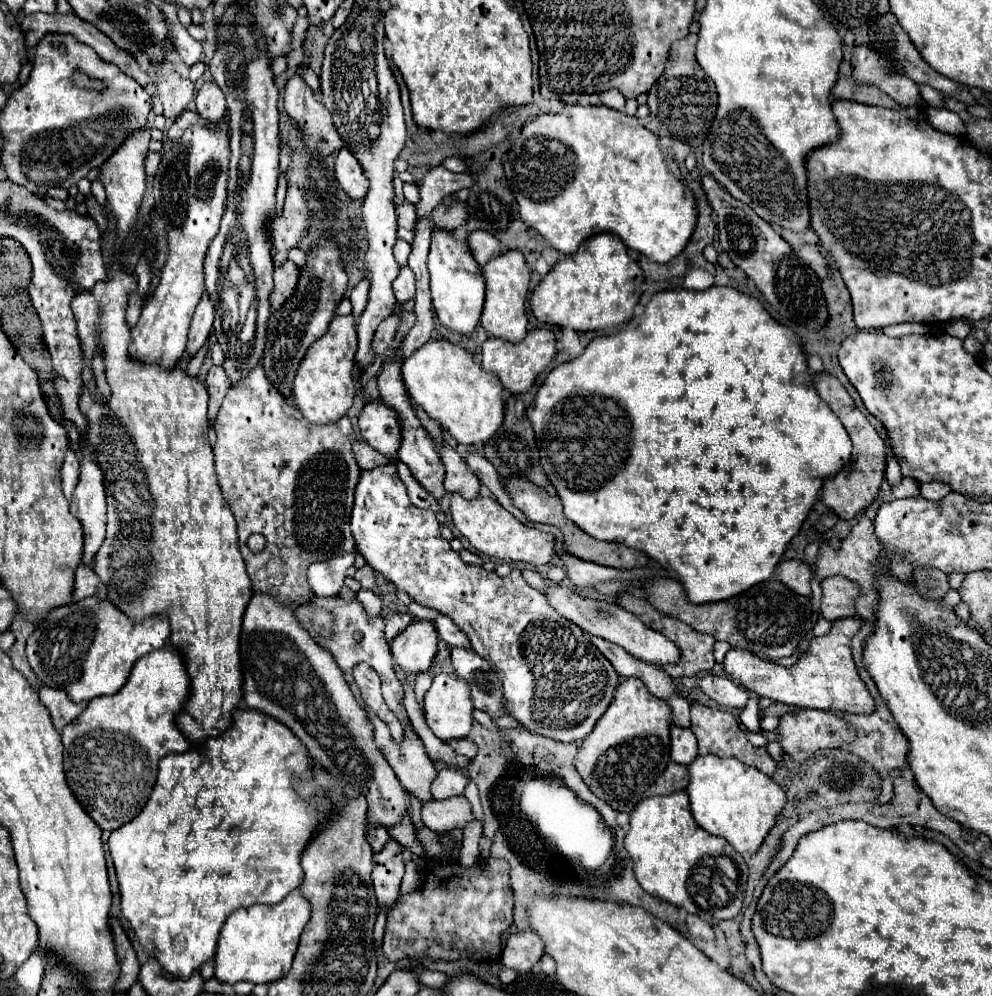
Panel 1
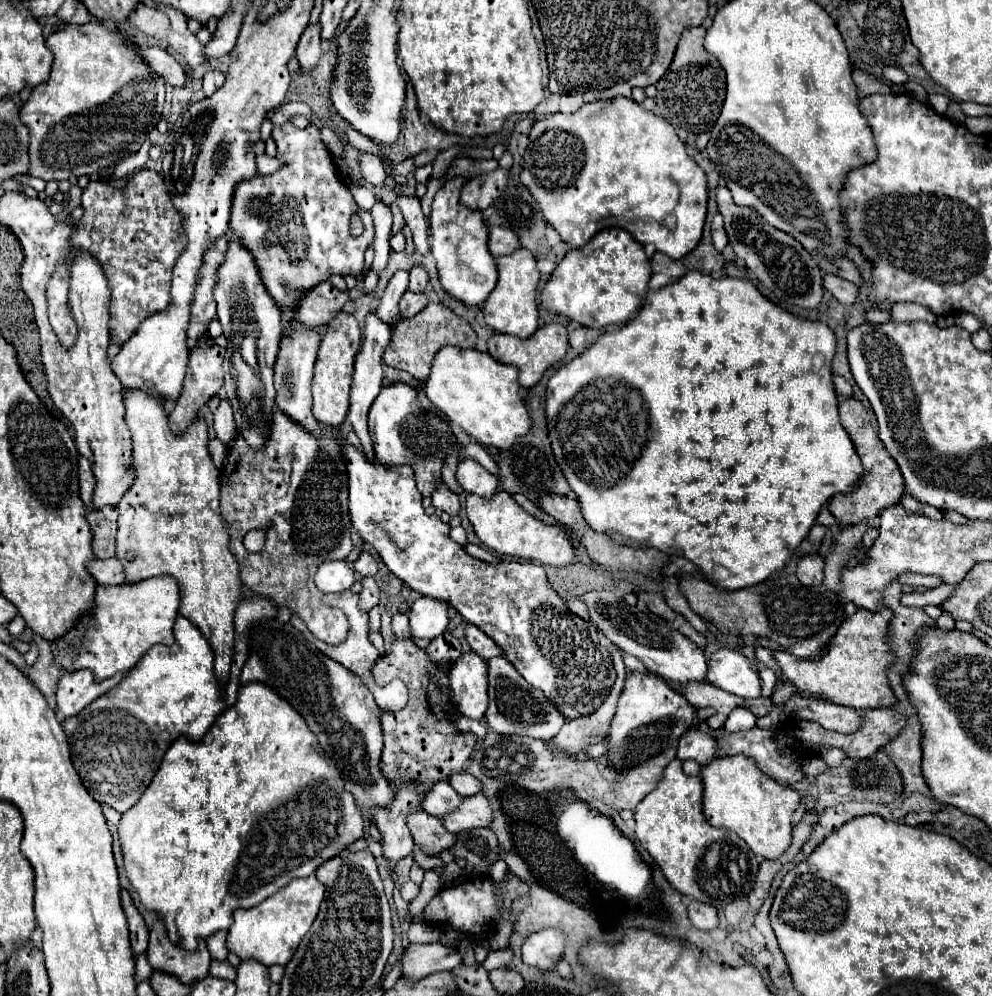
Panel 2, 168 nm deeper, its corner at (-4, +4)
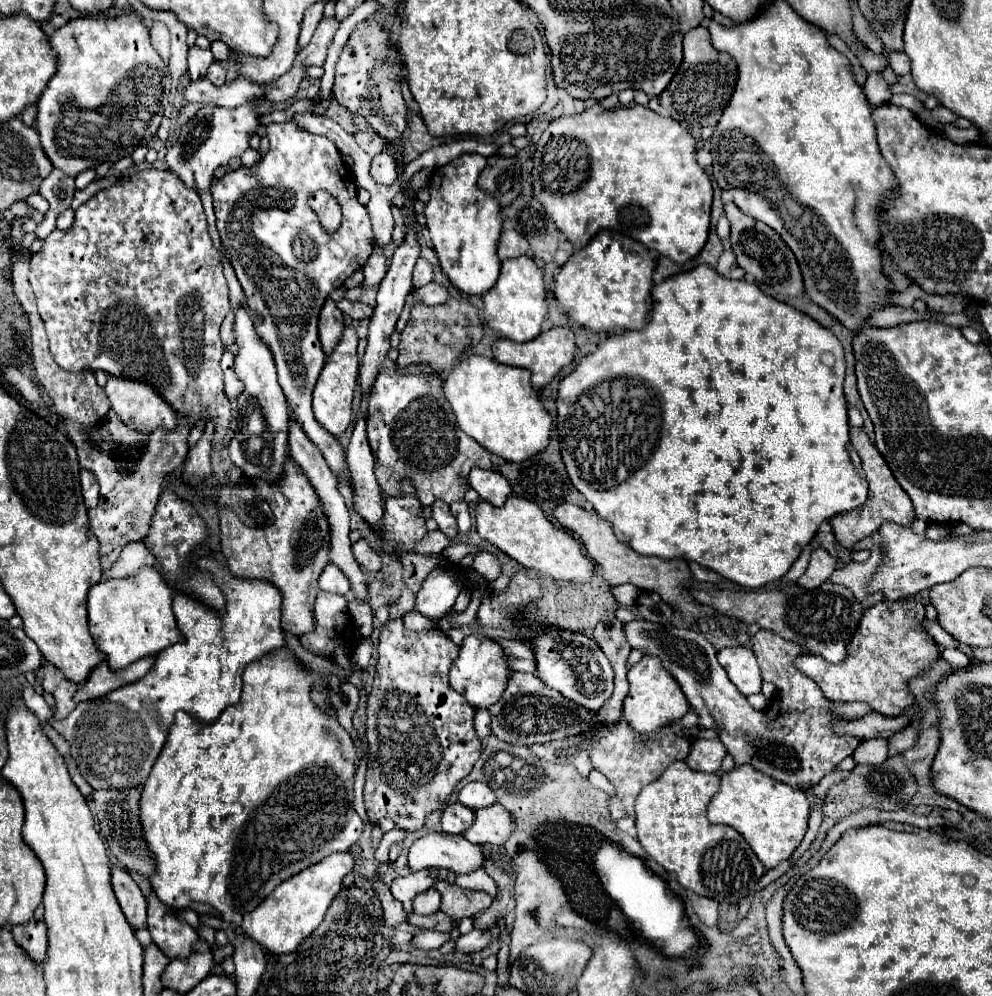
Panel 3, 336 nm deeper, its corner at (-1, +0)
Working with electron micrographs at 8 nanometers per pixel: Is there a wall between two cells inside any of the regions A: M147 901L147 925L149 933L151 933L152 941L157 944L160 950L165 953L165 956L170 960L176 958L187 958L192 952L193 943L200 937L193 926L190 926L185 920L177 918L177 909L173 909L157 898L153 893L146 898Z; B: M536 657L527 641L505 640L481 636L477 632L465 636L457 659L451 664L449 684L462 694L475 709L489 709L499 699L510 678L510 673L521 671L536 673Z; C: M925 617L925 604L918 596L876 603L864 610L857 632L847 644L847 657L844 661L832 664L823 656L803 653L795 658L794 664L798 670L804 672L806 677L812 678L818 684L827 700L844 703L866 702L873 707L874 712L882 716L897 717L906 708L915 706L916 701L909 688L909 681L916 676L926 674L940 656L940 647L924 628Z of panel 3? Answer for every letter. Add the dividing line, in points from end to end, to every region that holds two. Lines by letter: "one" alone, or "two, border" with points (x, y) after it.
A: one
B: two, border (498, 639), (497, 641), (507, 657), (509, 667), (513, 671)
C: one

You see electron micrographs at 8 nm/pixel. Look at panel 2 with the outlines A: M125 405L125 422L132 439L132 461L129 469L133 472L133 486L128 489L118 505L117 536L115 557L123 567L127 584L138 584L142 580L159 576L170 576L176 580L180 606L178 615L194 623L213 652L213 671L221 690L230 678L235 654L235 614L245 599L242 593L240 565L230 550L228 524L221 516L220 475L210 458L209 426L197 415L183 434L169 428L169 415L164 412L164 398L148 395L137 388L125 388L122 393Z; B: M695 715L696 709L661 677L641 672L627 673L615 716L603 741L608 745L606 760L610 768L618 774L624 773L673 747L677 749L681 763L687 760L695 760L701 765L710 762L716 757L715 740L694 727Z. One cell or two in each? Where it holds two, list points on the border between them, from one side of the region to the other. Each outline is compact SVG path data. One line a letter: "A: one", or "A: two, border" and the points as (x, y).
A: one
B: two, border (693, 726), (678, 739), (676, 747)

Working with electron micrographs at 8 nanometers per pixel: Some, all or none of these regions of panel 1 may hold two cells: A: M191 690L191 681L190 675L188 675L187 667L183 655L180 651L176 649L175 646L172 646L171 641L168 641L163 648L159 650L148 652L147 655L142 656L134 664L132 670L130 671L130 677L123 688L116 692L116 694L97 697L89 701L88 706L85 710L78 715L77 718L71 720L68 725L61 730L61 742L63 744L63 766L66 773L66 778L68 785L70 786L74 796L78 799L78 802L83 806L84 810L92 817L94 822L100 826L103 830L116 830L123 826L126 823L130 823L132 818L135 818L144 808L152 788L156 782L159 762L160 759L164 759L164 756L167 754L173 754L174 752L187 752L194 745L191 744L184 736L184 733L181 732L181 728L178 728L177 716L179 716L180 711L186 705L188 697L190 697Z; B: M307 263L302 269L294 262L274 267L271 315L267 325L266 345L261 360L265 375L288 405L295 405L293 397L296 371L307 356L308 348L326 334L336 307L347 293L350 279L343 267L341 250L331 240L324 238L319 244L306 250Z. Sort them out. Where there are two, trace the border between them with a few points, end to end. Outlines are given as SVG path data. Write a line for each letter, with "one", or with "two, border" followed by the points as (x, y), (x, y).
A: one
B: two, border (301, 269), (295, 292), (279, 307), (272, 310)

